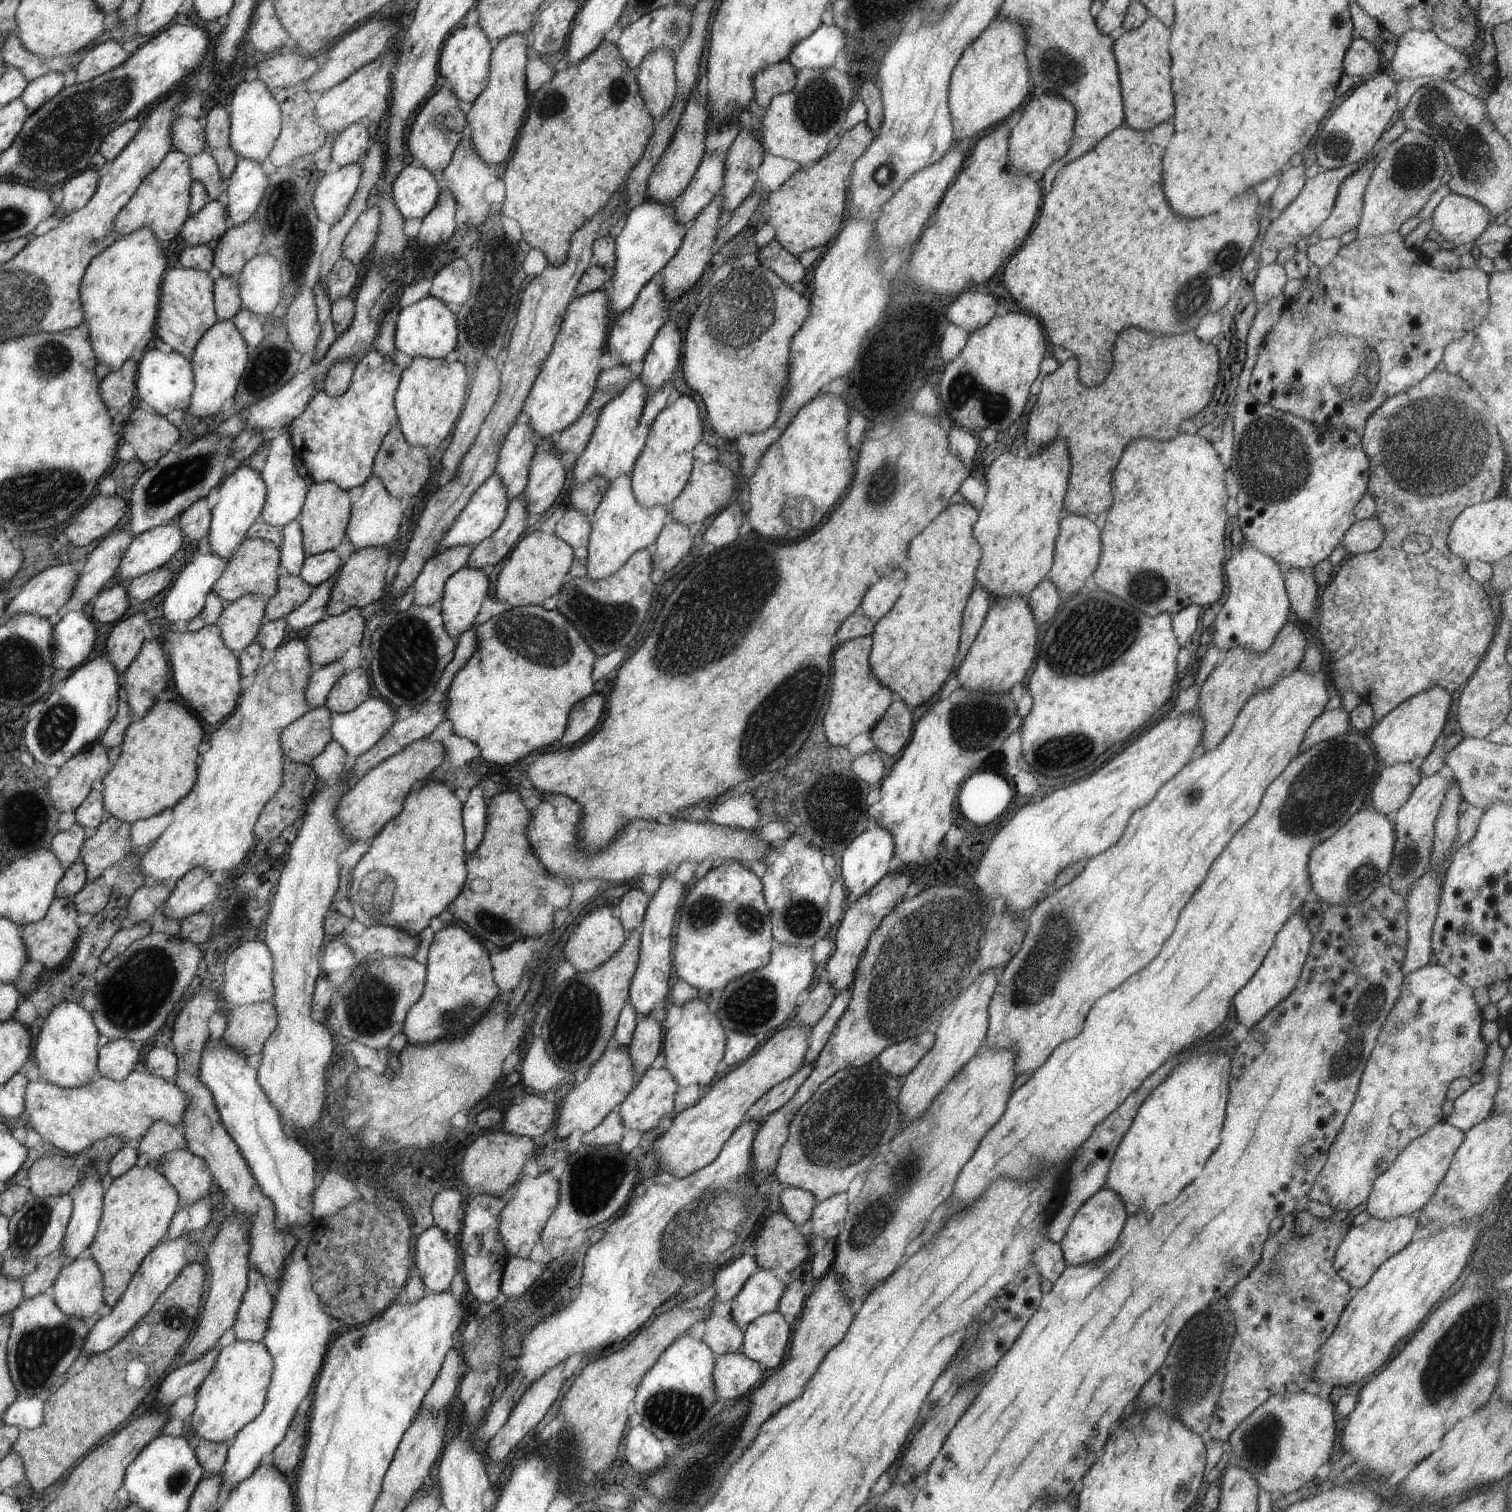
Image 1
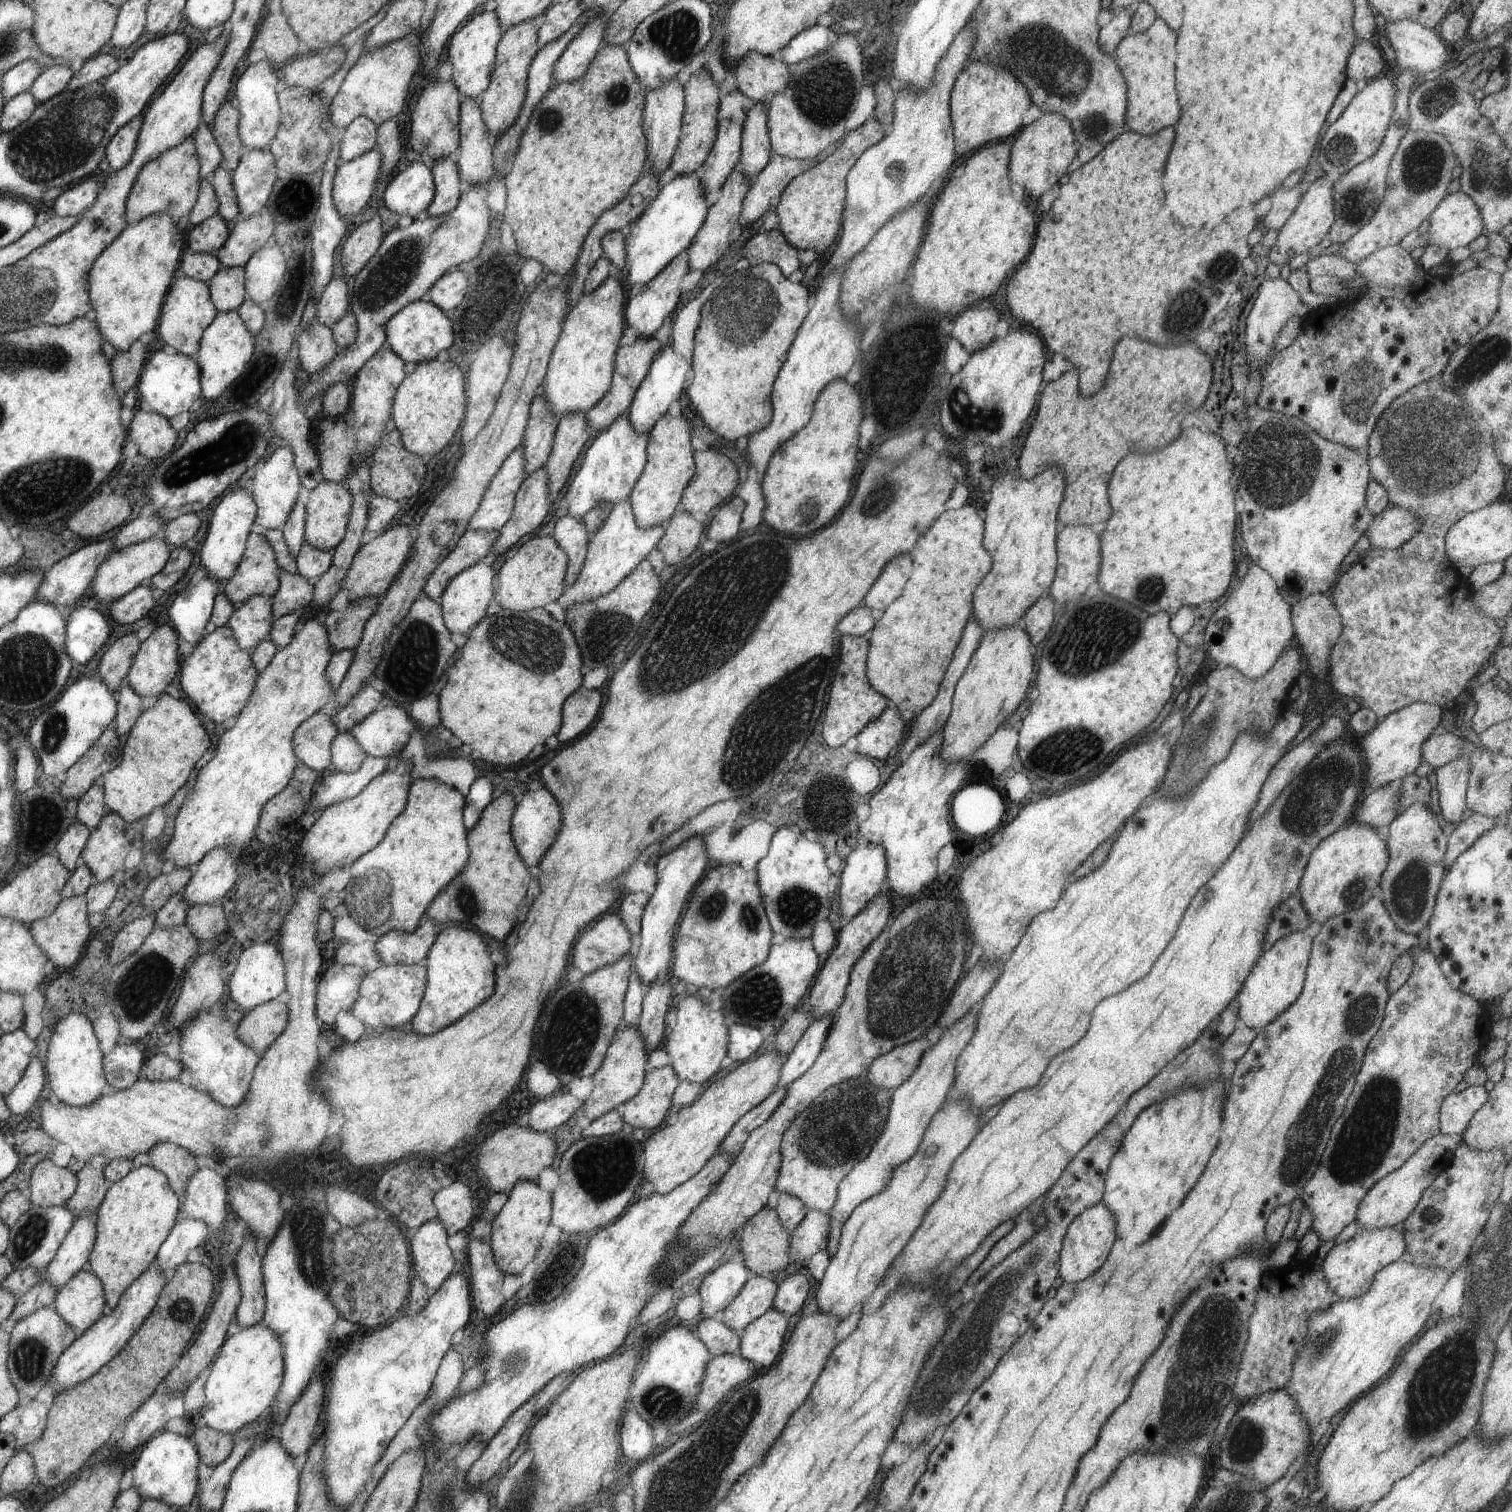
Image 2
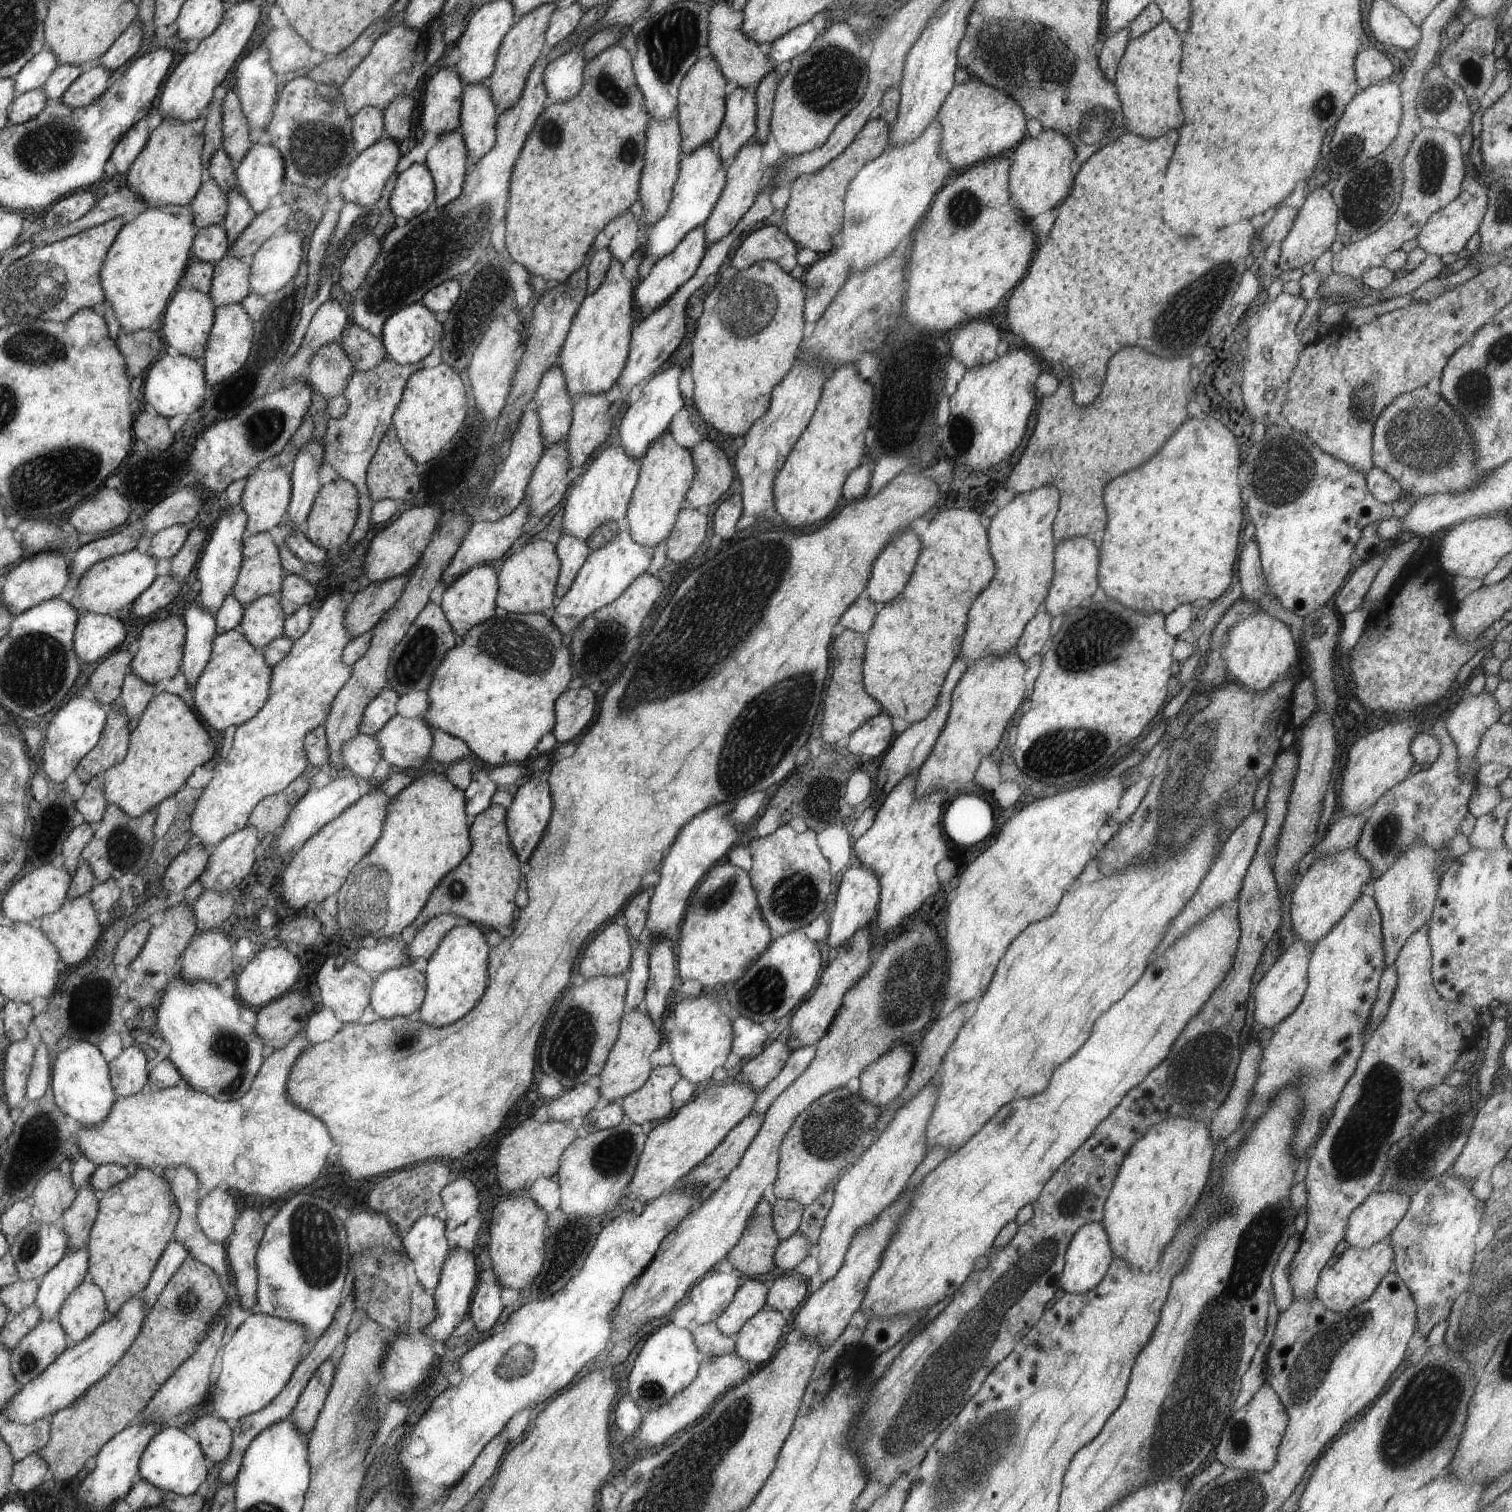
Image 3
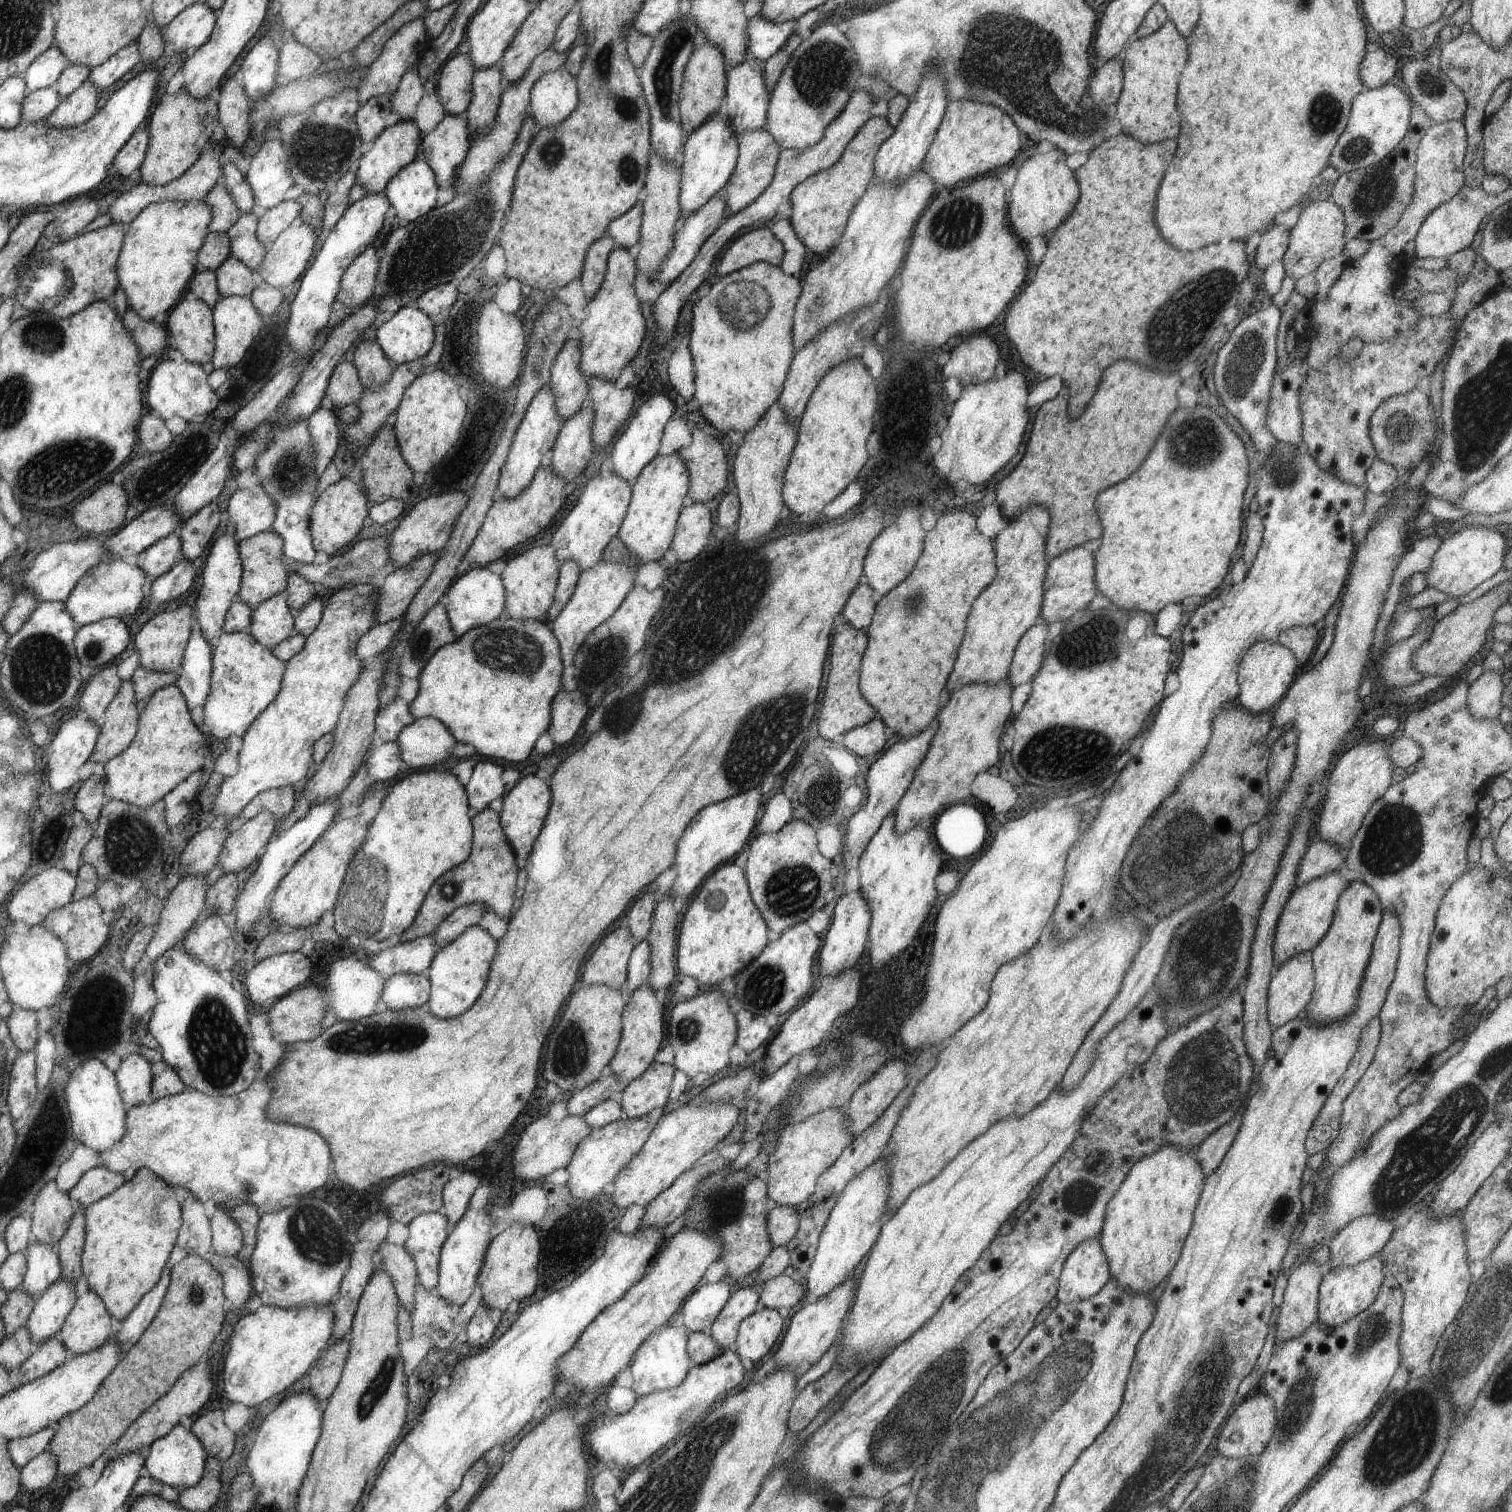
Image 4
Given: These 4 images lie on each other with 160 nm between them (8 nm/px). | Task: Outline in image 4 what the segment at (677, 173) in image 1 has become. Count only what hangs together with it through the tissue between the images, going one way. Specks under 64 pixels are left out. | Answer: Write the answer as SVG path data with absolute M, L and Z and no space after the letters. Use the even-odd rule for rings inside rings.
M710 41L693 48L693 54L690 55L685 66L680 92L682 128L688 134L692 134L696 128L705 123L711 114L722 111L724 92L728 92L724 57L724 52Z

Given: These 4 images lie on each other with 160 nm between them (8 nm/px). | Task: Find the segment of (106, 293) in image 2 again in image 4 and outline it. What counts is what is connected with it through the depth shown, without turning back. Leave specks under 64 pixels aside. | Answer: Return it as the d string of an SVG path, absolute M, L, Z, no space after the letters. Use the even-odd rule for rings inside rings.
M165 200L150 204L129 223L126 231L125 246L119 255L118 276L122 290L128 299L128 306L146 320L154 318L158 312L170 312L180 301L180 290L192 282L196 270L196 254L199 254L210 232L214 212L206 201Z

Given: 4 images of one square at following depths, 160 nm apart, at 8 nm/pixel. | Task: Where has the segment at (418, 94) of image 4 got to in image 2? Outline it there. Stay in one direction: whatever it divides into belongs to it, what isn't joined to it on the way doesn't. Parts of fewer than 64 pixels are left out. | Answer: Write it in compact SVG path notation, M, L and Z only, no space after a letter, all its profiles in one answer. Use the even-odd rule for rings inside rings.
M390 119L383 122L378 127L378 143L376 146L383 156L382 176L379 182L386 182L386 187L392 178L398 160L402 158L402 132L396 119Z

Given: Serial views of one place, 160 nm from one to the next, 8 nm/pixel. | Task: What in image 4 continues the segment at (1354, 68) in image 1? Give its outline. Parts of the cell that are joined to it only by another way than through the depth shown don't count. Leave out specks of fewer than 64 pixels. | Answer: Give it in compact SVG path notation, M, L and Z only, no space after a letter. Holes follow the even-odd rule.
M1387 49L1368 50L1359 66L1359 75L1366 89L1377 89L1390 83L1396 74L1397 60Z

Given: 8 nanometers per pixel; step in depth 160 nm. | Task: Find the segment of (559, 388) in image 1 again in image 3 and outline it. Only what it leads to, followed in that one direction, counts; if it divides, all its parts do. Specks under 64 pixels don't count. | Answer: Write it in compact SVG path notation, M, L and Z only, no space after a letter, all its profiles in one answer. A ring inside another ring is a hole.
M608 248L596 249L589 256L587 296L578 312L562 349L557 364L564 374L566 390L571 399L582 394L604 394L614 386L625 371L630 338L633 338L634 286L622 276L622 264L613 259Z

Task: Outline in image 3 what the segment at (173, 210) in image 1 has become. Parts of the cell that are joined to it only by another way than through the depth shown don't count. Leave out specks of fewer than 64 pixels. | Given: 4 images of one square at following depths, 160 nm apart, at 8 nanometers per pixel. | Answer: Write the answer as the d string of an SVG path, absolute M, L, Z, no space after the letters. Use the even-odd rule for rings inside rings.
M198 117L185 123L178 119L164 119L149 136L148 146L137 156L127 172L127 184L150 207L189 205L204 182L201 152L205 146L207 118Z

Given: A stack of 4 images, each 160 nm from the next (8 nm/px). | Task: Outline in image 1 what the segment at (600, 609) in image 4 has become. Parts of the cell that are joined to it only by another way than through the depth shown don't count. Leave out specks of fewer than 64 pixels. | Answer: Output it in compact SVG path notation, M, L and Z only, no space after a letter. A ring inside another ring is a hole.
M621 475L613 483L598 505L591 520L591 533L587 546L587 574L594 581L608 579L625 566L635 553L646 548L653 548L658 535L664 530L665 506L646 508L633 493L630 475Z

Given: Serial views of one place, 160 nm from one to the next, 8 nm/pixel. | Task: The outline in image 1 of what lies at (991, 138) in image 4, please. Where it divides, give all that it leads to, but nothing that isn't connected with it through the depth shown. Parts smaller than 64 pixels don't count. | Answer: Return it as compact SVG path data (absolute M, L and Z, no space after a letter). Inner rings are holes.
M997 16L973 43L963 52L949 82L949 107L952 115L954 138L959 143L966 138L984 132L986 128L996 128L1002 121L1013 121L1032 96L1031 76L1027 63L1026 34L1020 23L1013 23Z

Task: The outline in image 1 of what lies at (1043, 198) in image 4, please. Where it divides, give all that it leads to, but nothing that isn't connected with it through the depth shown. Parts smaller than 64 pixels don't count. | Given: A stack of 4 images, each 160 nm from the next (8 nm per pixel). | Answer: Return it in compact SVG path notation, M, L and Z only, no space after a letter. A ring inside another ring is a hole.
M1047 93L1039 97L1030 96L1030 100L1012 121L1008 151L1010 167L1016 172L1028 174L1038 180L1042 178L1050 164L1066 156L1070 150L1075 121L1076 110L1072 102Z

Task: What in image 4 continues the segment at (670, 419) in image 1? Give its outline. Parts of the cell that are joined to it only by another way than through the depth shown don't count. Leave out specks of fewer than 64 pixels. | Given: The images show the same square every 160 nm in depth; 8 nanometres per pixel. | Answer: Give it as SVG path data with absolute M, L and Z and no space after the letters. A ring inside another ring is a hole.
M677 453L668 456L658 454L644 468L634 485L632 485L632 502L628 514L624 517L617 538L629 550L638 565L650 561L661 561L666 550L672 547L676 534L678 514L684 510L689 494L689 469Z

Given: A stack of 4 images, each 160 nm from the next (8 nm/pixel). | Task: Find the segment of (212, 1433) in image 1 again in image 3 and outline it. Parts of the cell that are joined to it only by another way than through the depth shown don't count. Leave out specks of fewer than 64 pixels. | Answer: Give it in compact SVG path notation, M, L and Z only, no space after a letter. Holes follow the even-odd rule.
M250 1312L223 1348L211 1391L213 1414L236 1423L238 1419L268 1406L288 1386L293 1372L311 1348L307 1330L298 1321Z

